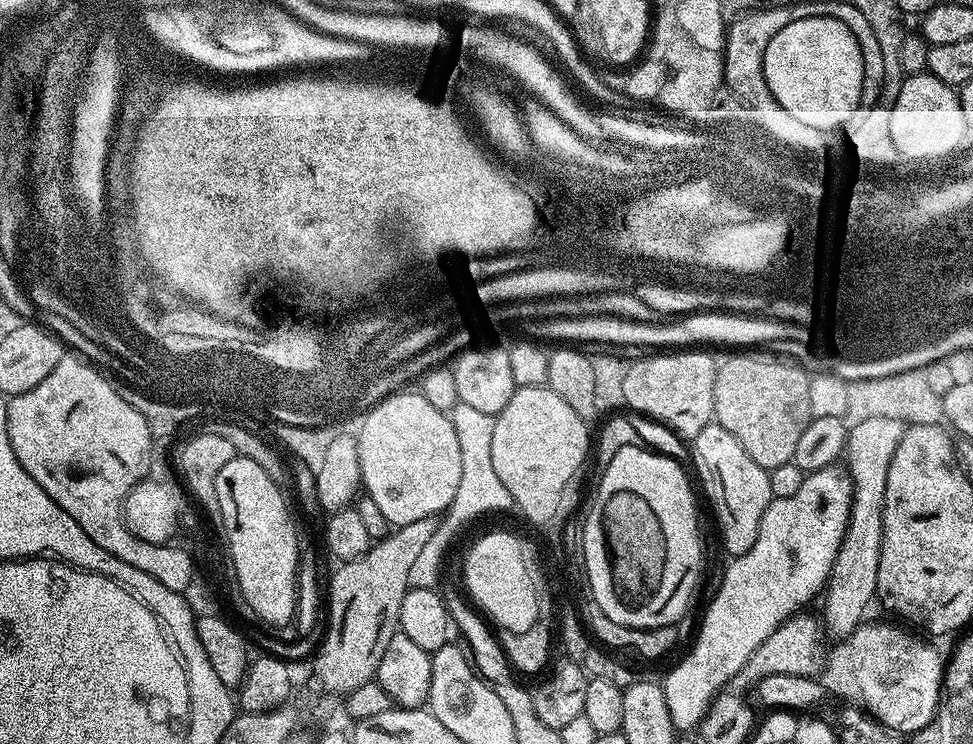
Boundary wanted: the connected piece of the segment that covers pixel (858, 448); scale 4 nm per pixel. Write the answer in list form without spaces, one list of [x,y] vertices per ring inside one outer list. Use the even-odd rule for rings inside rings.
[[[869,418],[858,426],[847,429],[846,471],[852,478],[852,509],[848,519],[848,529],[842,538],[842,546],[838,550],[838,558],[834,558],[832,572],[828,575],[826,591],[823,593],[824,616],[822,624],[832,636],[848,638],[865,619],[864,607],[876,600],[878,586],[878,562],[882,554],[882,518],[884,517],[884,495],[886,494],[886,474],[890,470],[890,462],[894,458],[894,450],[898,450],[898,442],[902,442],[906,424],[898,418]]]

